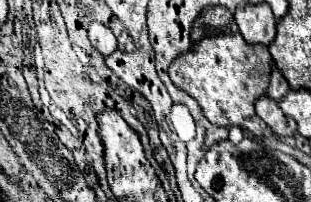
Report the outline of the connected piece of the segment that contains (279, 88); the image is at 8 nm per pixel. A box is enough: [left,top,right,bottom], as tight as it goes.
[267,68,291,100]

